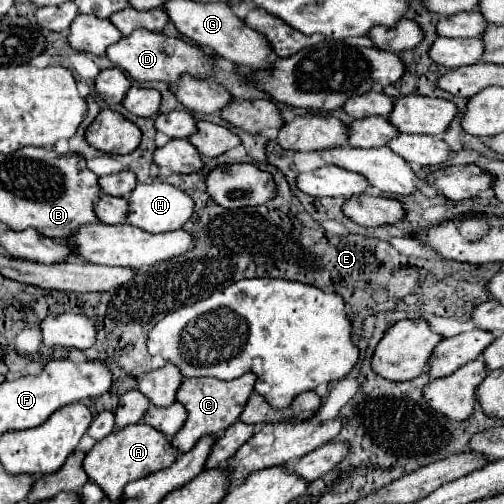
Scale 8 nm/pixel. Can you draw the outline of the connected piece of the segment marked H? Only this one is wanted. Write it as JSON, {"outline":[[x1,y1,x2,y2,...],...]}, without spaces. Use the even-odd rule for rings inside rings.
{"outline":[[154,182,154,184,138,184,130,194,130,218,128,224,144,228,146,232,170,232,182,228,194,214,194,200,184,190,168,184,168,182]]}

